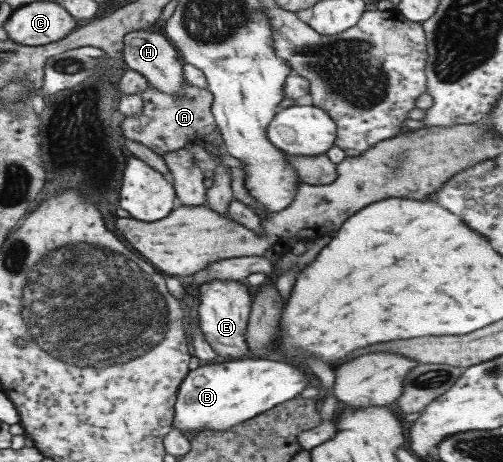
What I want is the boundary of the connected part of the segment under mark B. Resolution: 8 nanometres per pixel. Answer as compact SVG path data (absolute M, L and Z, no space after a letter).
M251 356L223 363L201 363L179 385L172 424L190 435L200 430L228 431L309 390L308 385L308 373L282 361L264 361Z

